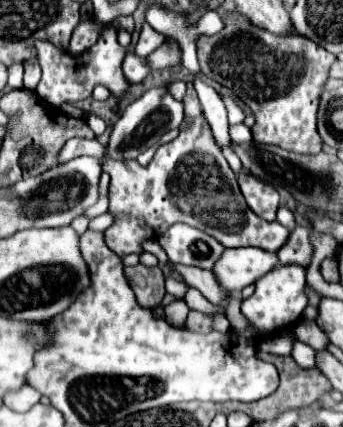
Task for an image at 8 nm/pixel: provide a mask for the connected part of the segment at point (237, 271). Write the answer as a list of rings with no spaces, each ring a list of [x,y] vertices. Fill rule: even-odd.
[[[256,247],[224,249],[222,257],[214,263],[212,273],[226,291],[240,295],[246,285],[256,283],[262,275],[266,275],[266,271],[272,271],[276,265],[278,263],[274,253]]]

